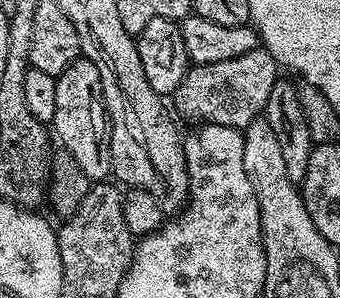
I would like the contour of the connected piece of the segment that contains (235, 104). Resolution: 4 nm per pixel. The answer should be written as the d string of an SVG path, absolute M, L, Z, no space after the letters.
M260 45L252 49L252 53L244 53L244 57L236 57L232 61L191 66L174 90L172 107L178 115L180 113L186 119L198 119L199 124L215 123L244 129L265 112L268 93L272 93L272 85L276 85L279 78L278 63L272 53L268 53Z

